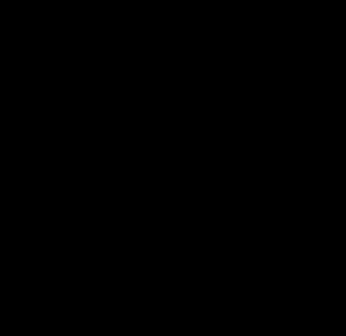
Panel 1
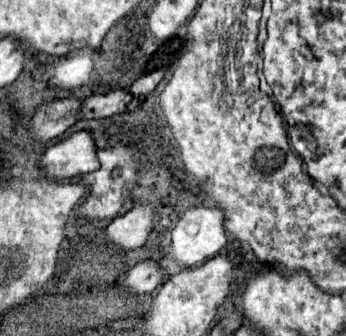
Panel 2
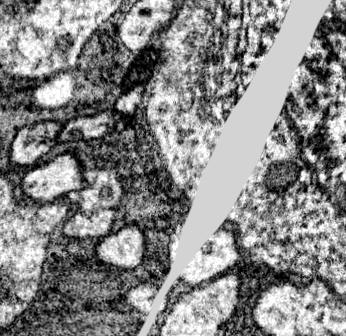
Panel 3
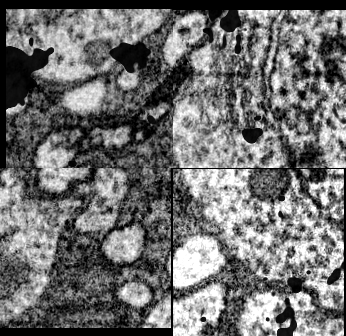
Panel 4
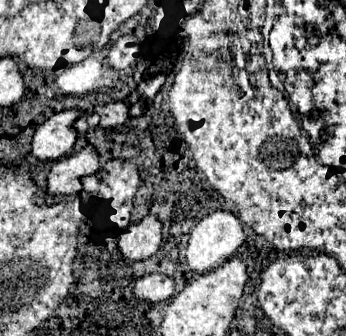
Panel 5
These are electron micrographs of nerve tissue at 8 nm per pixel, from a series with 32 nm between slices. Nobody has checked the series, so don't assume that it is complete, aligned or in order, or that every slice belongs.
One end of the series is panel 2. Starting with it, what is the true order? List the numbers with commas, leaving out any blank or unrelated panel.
2, 3, 4, 5

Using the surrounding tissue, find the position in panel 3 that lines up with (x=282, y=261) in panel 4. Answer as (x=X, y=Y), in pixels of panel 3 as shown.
(x=294, y=250)

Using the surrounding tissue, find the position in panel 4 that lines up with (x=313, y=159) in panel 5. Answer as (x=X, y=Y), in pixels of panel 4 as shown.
(x=301, y=192)

